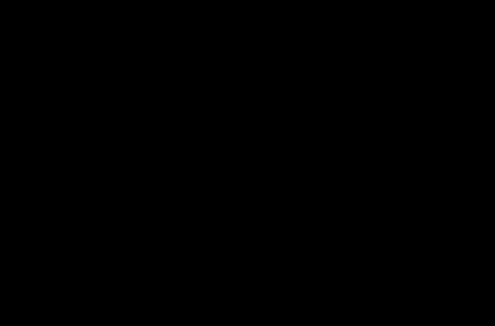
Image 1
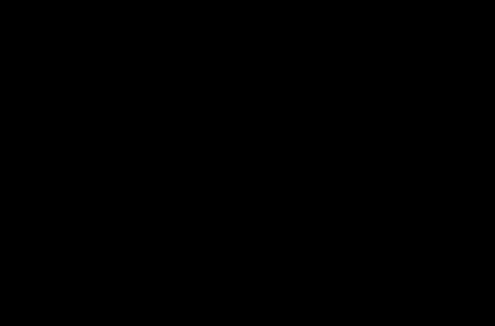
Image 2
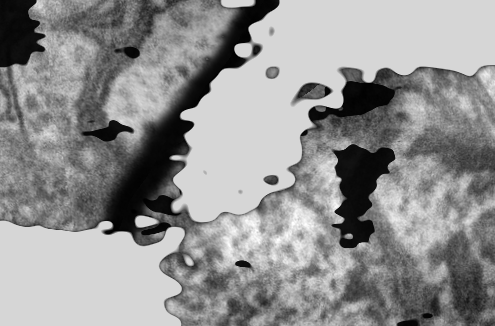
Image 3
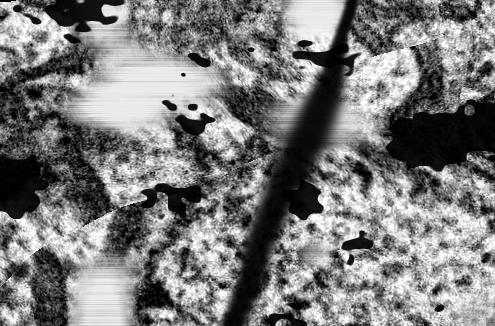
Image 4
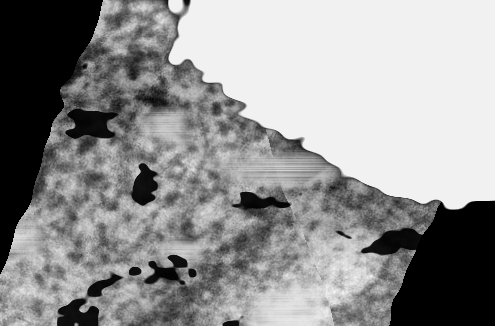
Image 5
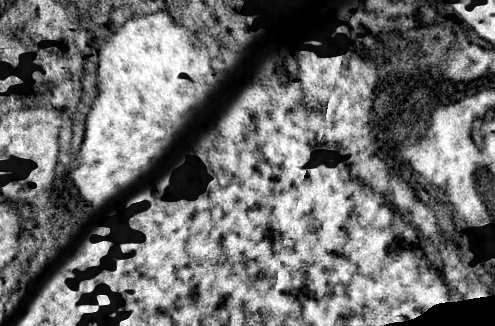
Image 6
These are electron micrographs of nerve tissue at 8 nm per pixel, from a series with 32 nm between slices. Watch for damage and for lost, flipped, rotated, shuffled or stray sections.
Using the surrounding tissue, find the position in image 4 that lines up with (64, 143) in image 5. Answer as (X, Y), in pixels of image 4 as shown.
(311, 325)

